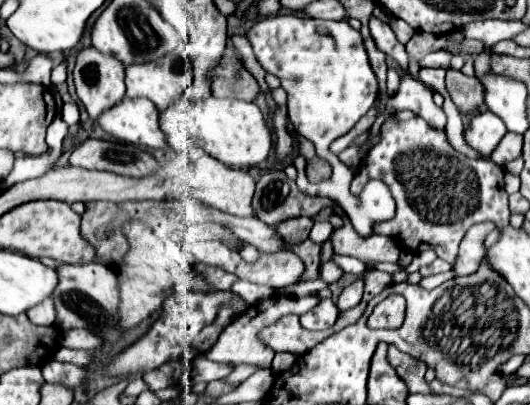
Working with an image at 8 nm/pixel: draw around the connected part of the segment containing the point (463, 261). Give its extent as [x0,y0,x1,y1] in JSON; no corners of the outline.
[452,223,495,275]

